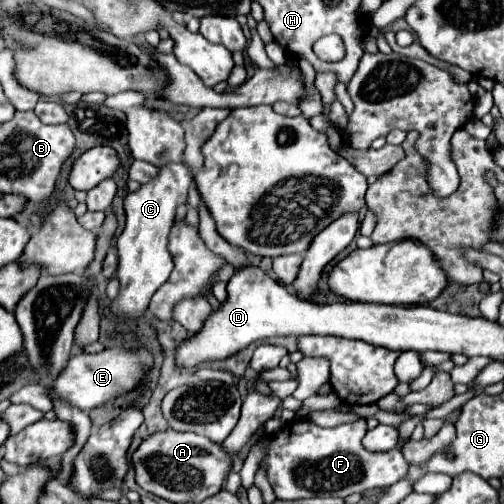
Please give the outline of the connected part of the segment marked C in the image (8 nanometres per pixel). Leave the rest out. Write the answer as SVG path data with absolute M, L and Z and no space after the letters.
M168 162L160 166L160 172L148 184L142 184L136 192L130 192L124 200L126 210L126 228L118 238L118 280L120 294L112 302L112 312L138 318L146 312L152 294L168 280L174 262L168 250L168 236L174 226L176 208L186 204L188 190L192 186L192 172L182 162Z

